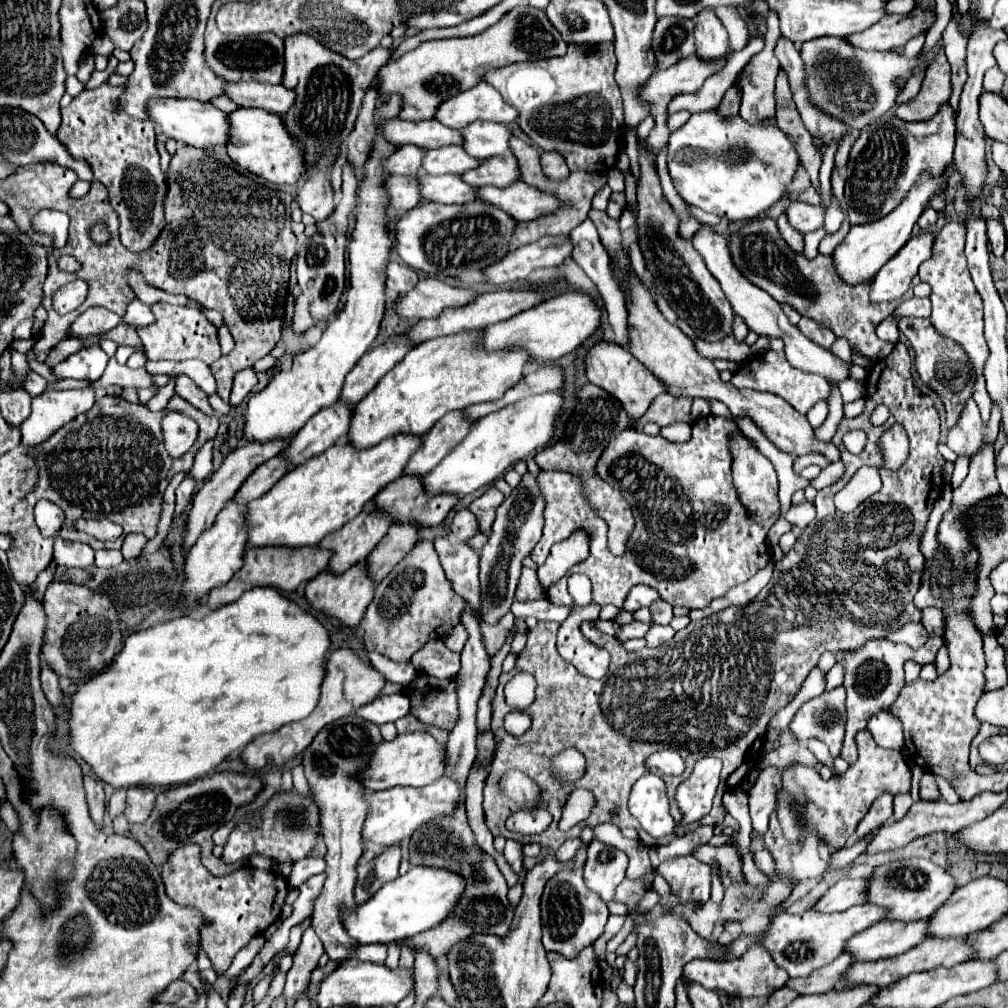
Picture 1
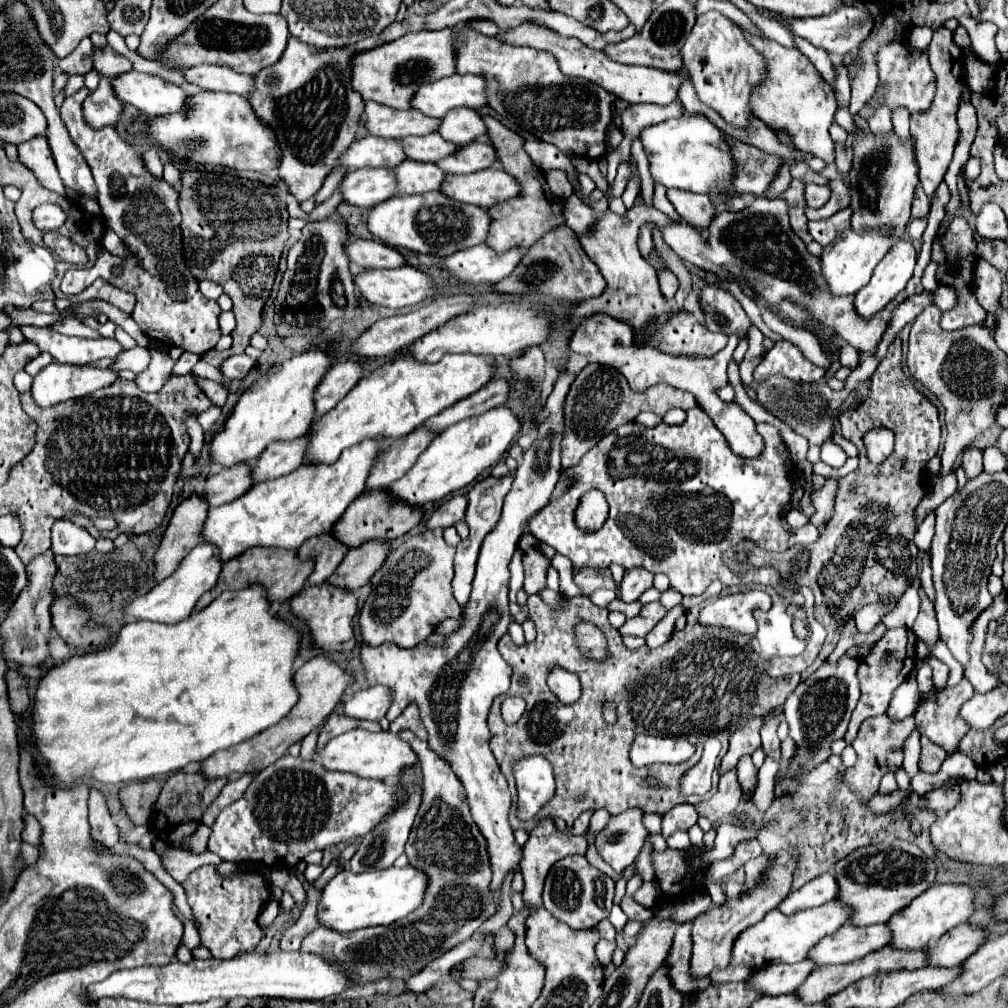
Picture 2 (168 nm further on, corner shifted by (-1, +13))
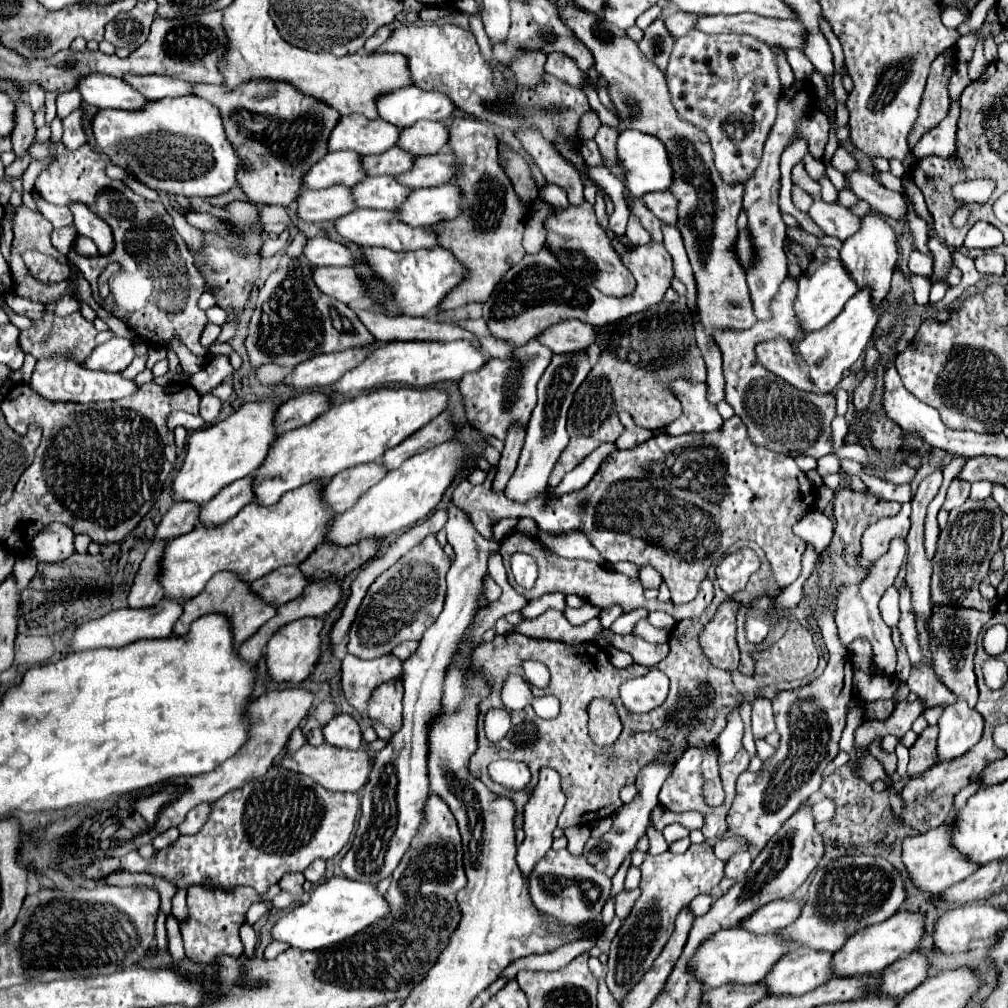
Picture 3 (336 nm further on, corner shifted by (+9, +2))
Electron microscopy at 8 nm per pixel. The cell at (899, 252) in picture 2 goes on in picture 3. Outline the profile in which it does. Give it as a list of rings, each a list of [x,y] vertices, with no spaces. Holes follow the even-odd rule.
[[[858,290],[856,296],[852,296],[848,300],[848,304],[844,304],[844,308],[836,316],[836,320],[832,320],[826,328],[812,332],[810,336],[804,336],[802,344],[798,342],[798,354],[802,352],[800,358],[808,364],[808,374],[812,378],[812,382],[816,384],[818,392],[828,394],[838,388],[844,370],[848,370],[852,364],[856,364],[858,358],[862,356],[862,352],[864,352],[864,348],[876,328],[878,316],[880,316],[880,308],[876,310],[870,304],[870,292]]]

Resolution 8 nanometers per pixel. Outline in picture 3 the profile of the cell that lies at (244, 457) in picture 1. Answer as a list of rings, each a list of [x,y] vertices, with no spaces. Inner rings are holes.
[[[156,542],[148,548],[146,558],[140,564],[136,580],[128,594],[130,608],[152,608],[162,600],[162,588],[156,578],[160,572],[158,560],[160,560],[160,554],[164,552],[164,546],[166,546],[164,542]]]

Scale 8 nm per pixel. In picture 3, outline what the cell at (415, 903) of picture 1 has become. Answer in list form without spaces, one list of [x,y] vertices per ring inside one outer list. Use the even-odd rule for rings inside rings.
[[[330,878],[312,890],[308,902],[296,904],[272,926],[272,940],[286,942],[298,950],[320,950],[362,932],[376,920],[382,920],[388,912],[390,906],[384,896],[376,892],[374,884],[348,878]]]

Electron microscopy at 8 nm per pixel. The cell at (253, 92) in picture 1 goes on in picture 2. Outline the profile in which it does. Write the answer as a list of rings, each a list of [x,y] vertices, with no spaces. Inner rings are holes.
[[[222,65],[190,67],[184,71],[184,77],[190,83],[196,83],[208,91],[226,91],[244,97],[248,97],[254,91],[254,75],[244,75]]]

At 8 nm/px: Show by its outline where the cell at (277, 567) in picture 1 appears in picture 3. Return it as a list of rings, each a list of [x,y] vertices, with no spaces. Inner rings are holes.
[[[218,572],[216,576],[212,576],[212,580],[208,580],[204,592],[200,592],[200,596],[192,598],[192,600],[186,600],[184,602],[184,612],[182,616],[178,618],[178,622],[174,624],[174,630],[172,634],[176,636],[184,636],[190,628],[190,624],[198,618],[198,616],[204,616],[204,614],[224,614],[230,622],[232,622],[232,638],[234,638],[234,648],[240,648],[240,644],[244,640],[248,640],[264,622],[268,622],[274,614],[276,614],[276,608],[260,602],[260,598],[256,598],[252,592],[248,592],[248,584],[240,582],[234,574],[230,572]]]

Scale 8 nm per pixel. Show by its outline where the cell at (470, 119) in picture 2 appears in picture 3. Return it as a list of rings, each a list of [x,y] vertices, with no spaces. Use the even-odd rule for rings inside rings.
[[[420,120],[412,128],[400,130],[400,140],[396,146],[406,148],[406,152],[412,152],[414,156],[424,154],[436,154],[448,140],[448,130],[440,122],[428,122]]]

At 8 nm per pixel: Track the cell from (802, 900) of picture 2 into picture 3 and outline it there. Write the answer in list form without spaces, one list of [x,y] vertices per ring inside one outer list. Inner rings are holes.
[[[774,900],[760,908],[760,912],[754,912],[754,916],[748,916],[748,920],[742,920],[740,928],[756,934],[772,934],[790,926],[800,916],[800,908],[802,904],[796,900]]]

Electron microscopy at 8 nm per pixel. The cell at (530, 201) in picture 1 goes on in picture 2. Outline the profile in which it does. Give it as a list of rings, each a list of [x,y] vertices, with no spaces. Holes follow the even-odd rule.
[[[488,167],[470,175],[450,175],[442,185],[442,193],[462,203],[490,207],[498,201],[518,197],[520,185],[504,169]]]

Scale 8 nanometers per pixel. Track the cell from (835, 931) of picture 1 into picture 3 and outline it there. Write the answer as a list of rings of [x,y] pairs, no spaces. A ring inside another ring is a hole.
[[[728,928],[712,934],[708,940],[704,940],[704,944],[700,944],[692,960],[688,960],[688,974],[692,974],[704,988],[718,988],[728,982],[756,984],[770,972],[776,960],[792,948],[792,944],[786,944],[776,934],[758,936],[740,928]]]

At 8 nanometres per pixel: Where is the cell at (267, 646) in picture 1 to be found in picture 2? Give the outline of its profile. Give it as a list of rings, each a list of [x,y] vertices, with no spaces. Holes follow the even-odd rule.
[[[248,585],[246,589],[240,591],[226,591],[200,613],[192,613],[190,617],[186,617],[186,621],[178,621],[178,625],[158,625],[156,621],[126,623],[118,633],[116,641],[106,649],[76,655],[70,661],[56,665],[42,677],[40,687],[36,691],[36,703],[32,713],[34,721],[32,731],[36,743],[42,755],[46,757],[52,773],[64,783],[82,781],[84,777],[94,777],[102,783],[130,783],[176,773],[184,769],[188,763],[204,761],[218,749],[228,749],[258,735],[260,731],[276,725],[286,713],[290,713],[290,709],[298,703],[298,687],[294,687],[294,673],[296,673],[294,663],[300,655],[300,641],[302,633],[270,611],[270,601],[266,601],[266,591],[262,589],[262,585]]]

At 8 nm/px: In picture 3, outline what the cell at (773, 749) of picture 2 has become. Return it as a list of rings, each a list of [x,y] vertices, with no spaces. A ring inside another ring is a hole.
[[[756,696],[752,702],[752,732],[756,738],[764,738],[774,730],[772,702],[764,696]]]

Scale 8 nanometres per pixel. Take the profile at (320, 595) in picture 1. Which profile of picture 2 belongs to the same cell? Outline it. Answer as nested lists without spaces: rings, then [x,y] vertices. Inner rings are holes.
[[[328,583],[322,585],[306,585],[298,595],[292,597],[292,611],[302,617],[314,637],[314,643],[328,651],[352,651],[358,641],[354,637],[354,615],[358,613],[358,599],[352,595],[352,591],[332,587]]]

